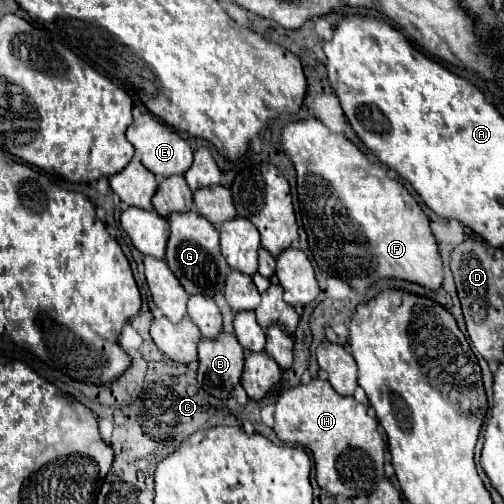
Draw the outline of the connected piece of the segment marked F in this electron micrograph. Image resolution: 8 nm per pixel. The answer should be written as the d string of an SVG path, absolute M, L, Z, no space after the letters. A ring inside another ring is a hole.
M314 117L284 123L280 143L296 169L302 225L308 235L312 257L324 273L344 279L358 293L364 293L376 279L382 277L414 281L428 289L438 289L442 285L442 259L438 253L438 243L428 225L430 221L406 187L388 175L386 167L370 163L370 159L350 139L346 139L342 133L330 131Z

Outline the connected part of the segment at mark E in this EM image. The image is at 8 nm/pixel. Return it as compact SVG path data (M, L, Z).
M136 113L134 123L126 131L126 139L134 145L142 165L152 171L158 179L168 177L168 175L182 175L190 169L192 165L192 149L190 145L166 123L158 121L156 117L148 113Z

